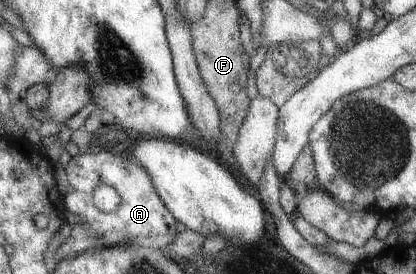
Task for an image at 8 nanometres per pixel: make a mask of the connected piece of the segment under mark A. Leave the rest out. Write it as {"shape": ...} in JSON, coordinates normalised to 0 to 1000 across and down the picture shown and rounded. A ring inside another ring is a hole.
{"shape":[[[245,551],[233,562],[188,562],[173,569],[156,609],[171,697],[161,708],[161,752],[175,785],[207,796],[197,821],[209,821],[221,850],[248,858],[255,847],[286,839],[310,869],[329,861],[387,861],[389,854],[425,854],[421,843],[423,796],[399,755],[387,712],[363,664],[353,624],[317,577],[276,569]],[[243,675],[267,675],[291,719],[284,755],[264,777],[243,774],[221,745],[219,708]]]}

